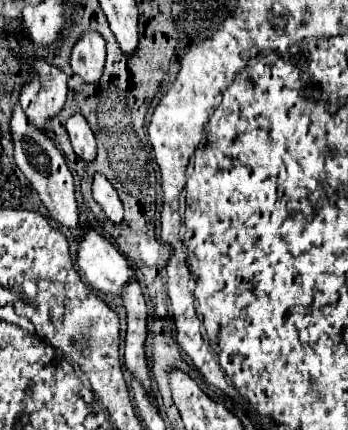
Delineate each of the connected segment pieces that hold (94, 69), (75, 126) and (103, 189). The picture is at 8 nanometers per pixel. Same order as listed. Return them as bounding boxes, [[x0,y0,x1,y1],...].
[[70,31,106,83],[66,113,96,161],[92,173,124,223]]

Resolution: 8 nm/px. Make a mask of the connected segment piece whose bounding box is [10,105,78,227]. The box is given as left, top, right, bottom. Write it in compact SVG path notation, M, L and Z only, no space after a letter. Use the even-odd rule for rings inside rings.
M20 105L14 107L10 117L10 133L14 141L14 161L20 167L20 171L26 175L26 179L32 183L36 193L40 195L44 207L48 209L50 217L54 217L58 223L66 227L78 227L78 205L74 197L74 181L72 173L64 161L62 151L56 147L56 143L48 137L44 129L38 129L28 121Z

